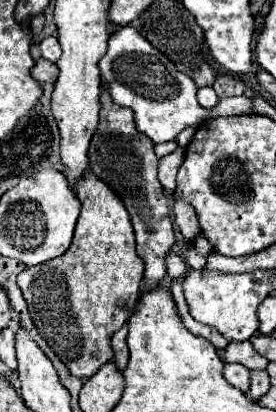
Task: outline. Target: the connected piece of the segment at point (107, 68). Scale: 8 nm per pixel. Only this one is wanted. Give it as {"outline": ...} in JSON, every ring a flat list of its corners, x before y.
{"outline":[[123,27,109,39,109,49,99,61,101,81,111,91,117,105,129,107,135,113,135,125,153,143,175,141,177,135,191,125,201,125,207,119,221,115,251,115,253,101,245,95,229,97,217,103,213,109,205,109,197,101,197,85,185,73,179,73,167,55,159,53,139,31,133,27]]}

